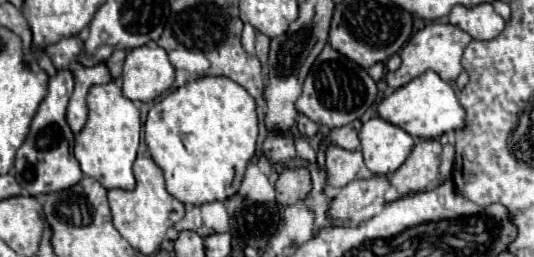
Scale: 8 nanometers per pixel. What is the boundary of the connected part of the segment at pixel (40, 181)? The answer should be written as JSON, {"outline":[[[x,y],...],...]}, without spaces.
{"outline":[[[58,71],[48,85],[48,95],[40,103],[30,133],[22,147],[16,153],[16,181],[20,181],[22,189],[28,191],[30,195],[40,195],[40,193],[54,193],[60,189],[68,189],[76,185],[76,181],[82,179],[80,165],[72,153],[74,145],[74,133],[70,125],[66,123],[66,107],[70,101],[74,89],[74,79],[70,71]]]}

